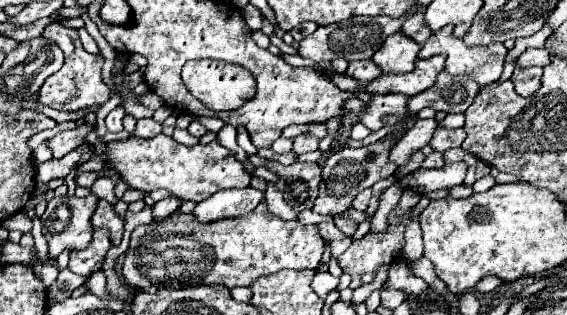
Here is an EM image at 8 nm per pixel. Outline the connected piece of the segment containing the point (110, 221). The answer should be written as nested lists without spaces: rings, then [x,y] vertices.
[[[104,199],[98,201],[90,223],[92,223],[92,229],[106,227],[106,229],[110,231],[112,245],[118,245],[118,243],[120,243],[122,233],[124,233],[124,221],[120,221],[120,217],[112,211],[112,205],[110,205],[108,201],[104,201]]]

